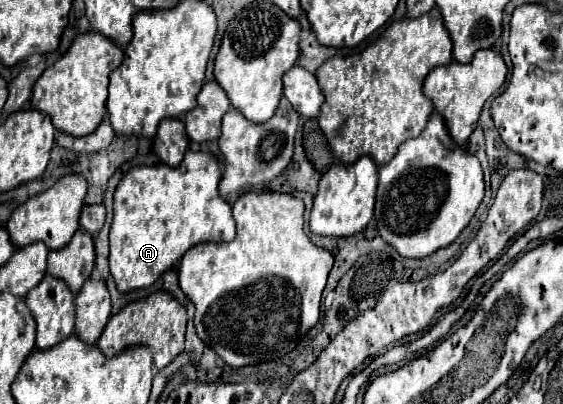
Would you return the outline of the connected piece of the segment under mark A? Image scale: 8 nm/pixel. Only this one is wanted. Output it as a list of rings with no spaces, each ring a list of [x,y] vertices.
[[[191,149],[177,167],[133,167],[123,175],[115,189],[109,233],[109,267],[121,293],[149,287],[197,243],[231,241],[235,237],[231,205],[219,193],[221,175],[221,163],[213,153]]]

